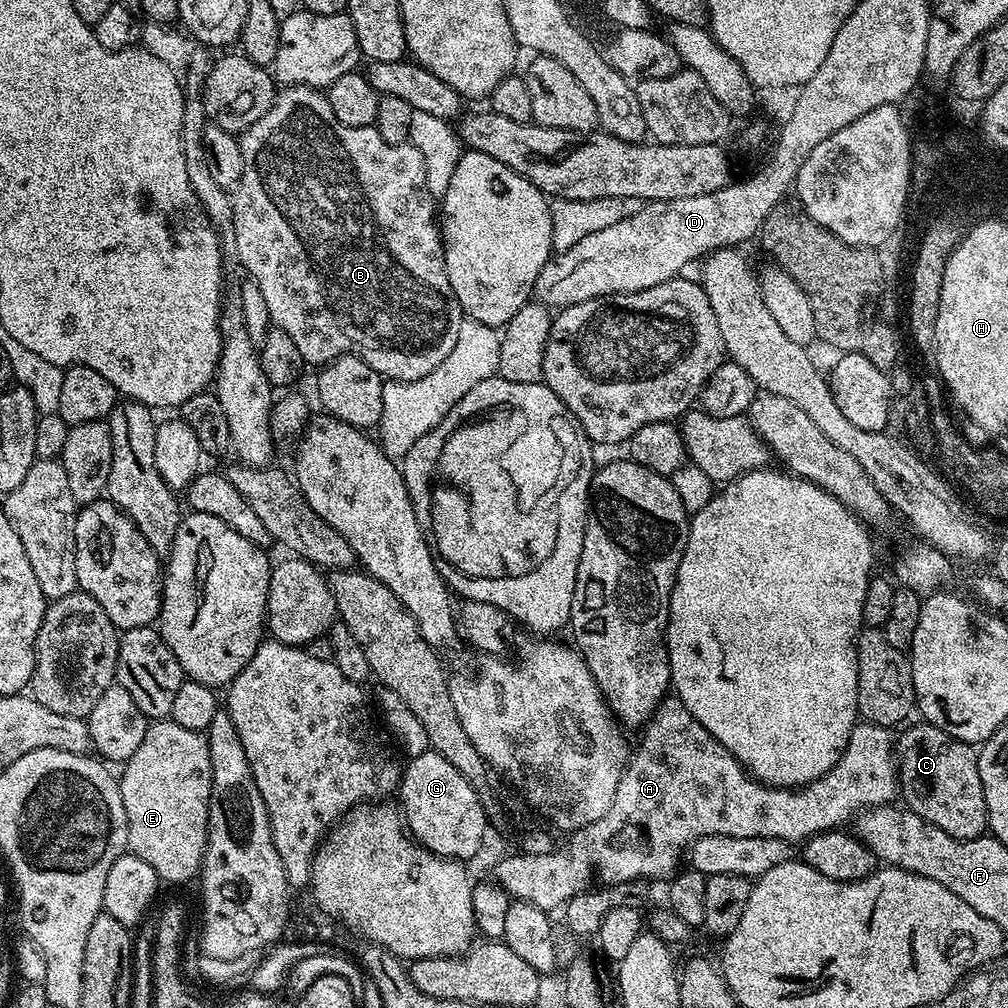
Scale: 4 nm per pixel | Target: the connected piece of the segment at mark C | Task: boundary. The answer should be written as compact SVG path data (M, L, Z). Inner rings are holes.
M919 723L913 728L905 727L900 740L898 736L898 780L903 788L902 800L904 796L903 803L907 810L914 815L920 815L926 822L938 826L951 838L970 840L985 835L988 827L988 811L986 794L982 790L982 778L978 774L977 749L971 744L955 740L930 723Z

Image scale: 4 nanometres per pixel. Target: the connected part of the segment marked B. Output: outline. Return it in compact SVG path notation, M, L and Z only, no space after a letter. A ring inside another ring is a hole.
M288 84L276 93L276 101L239 137L242 150L242 166L240 179L234 184L232 196L232 221L234 222L234 251L240 259L247 275L258 282L258 290L262 290L262 299L266 301L266 310L270 310L270 318L275 327L286 330L290 338L294 338L294 346L298 346L298 354L302 354L305 365L323 366L340 356L357 356L362 358L382 378L388 380L421 380L437 368L454 350L454 342L458 342L458 334L462 330L462 313L460 303L450 286L450 278L446 274L446 258L444 257L444 238L438 223L438 202L430 194L430 186L426 186L426 162L422 153L410 142L391 144L378 134L375 126L342 126L338 118L330 110L327 95L319 88L307 88L305 84Z

